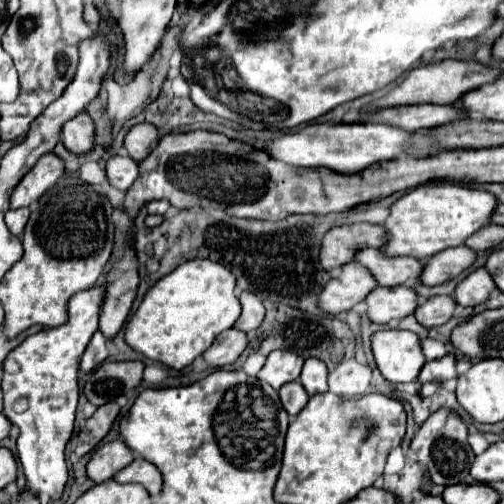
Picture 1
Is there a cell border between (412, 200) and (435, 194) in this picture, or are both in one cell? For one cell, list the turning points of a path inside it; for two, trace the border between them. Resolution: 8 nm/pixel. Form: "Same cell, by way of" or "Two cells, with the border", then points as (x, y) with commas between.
Same cell, by way of (423, 202)

